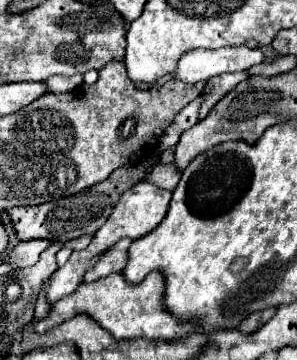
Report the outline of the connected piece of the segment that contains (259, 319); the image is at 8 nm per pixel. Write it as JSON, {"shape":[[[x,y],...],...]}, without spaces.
{"shape":[[[264,308],[264,310],[260,310],[260,312],[254,312],[254,314],[246,316],[246,320],[240,322],[240,330],[242,330],[242,332],[252,332],[252,330],[260,328],[270,316],[272,316],[272,312],[270,312],[268,308]]]}

